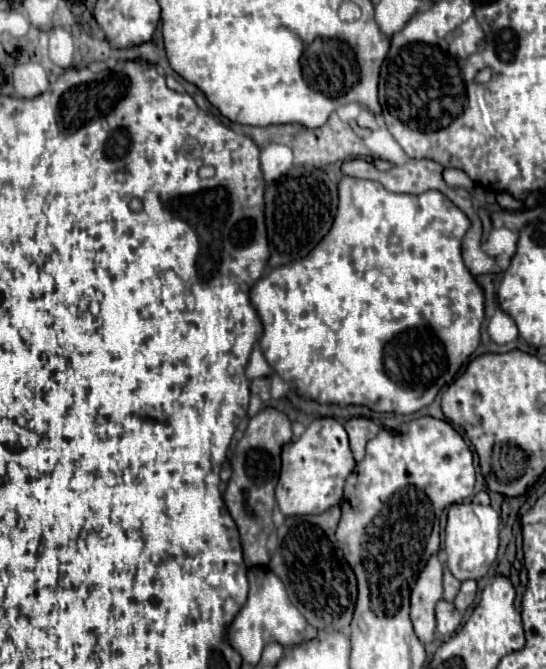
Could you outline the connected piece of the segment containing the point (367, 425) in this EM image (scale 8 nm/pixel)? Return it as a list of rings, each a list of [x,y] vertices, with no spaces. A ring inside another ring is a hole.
[[[350,419],[346,425],[346,431],[348,431],[348,437],[350,437],[350,449],[354,453],[354,459],[360,463],[364,459],[364,447],[366,443],[378,433],[380,425],[372,423],[370,419]]]

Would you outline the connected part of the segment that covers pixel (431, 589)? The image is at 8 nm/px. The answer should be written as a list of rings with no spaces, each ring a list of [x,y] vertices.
[[[436,555],[428,559],[424,571],[412,589],[412,625],[422,643],[430,643],[436,631],[434,605],[442,599],[442,565]]]

